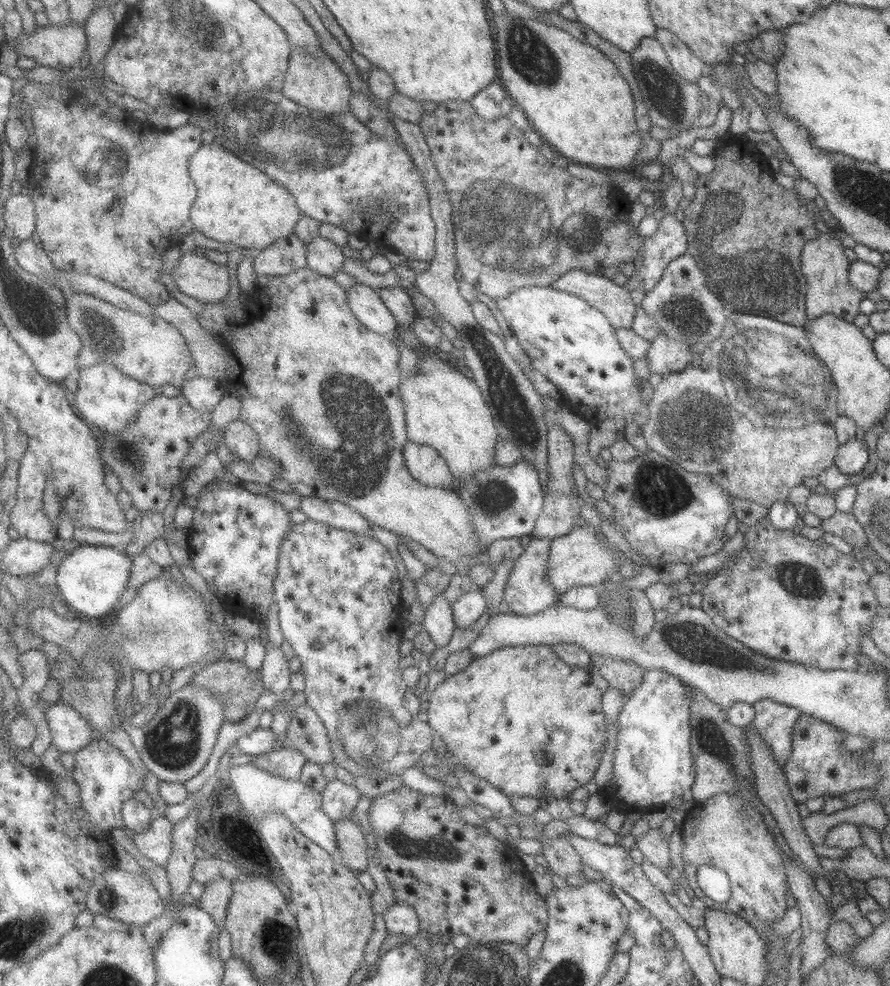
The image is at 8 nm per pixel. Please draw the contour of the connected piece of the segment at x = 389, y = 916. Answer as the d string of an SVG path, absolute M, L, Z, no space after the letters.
M407 903L396 904L384 913L389 937L396 941L405 940L418 936L422 932L419 913Z

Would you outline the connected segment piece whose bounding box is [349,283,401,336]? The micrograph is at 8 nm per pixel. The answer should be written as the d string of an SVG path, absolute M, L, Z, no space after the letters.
M358 283L350 288L349 292L352 308L370 329L389 336L399 329L401 322L390 310L379 290L370 285Z

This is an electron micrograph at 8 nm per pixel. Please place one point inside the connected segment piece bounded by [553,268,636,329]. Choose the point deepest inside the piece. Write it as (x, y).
(615, 301)

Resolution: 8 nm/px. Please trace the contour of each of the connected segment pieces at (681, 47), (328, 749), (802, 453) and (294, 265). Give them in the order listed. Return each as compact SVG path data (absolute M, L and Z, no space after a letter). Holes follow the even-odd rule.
M657 28L655 39L664 47L672 69L686 82L697 84L698 79L709 73L710 66L697 58L675 33Z
M305 702L287 729L291 747L301 751L312 762L330 764L336 761L332 735L318 711Z
M730 311L727 312L726 326L719 338L710 342L707 348L700 349L684 370L668 374L660 384L654 387L654 396L647 404L647 420L641 427L642 435L646 439L649 450L663 455L689 472L704 474L706 477L712 478L713 482L716 482L722 489L728 490L728 493L734 498L751 500L769 509L774 502L786 502L790 491L794 487L802 485L807 477L819 476L824 470L835 465L835 459L841 446L835 432L835 423L839 418L837 390L832 372L820 356L814 352L810 338L808 338L808 330L805 327L792 326L765 316L734 314L734 311ZM702 412L710 414L710 416L716 414L716 416L730 416L730 418L724 418L720 422L708 422L708 420L698 418L698 416L702 416Z
M296 233L276 241L270 248L256 254L254 268L260 275L289 275L310 267L310 250Z

